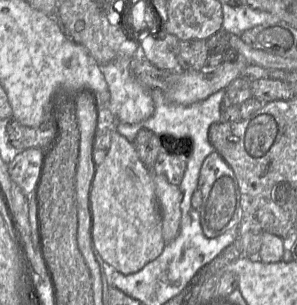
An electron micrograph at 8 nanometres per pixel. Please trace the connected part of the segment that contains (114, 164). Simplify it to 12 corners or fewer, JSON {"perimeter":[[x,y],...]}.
{"perimeter":[[117,125],[96,166],[94,249],[136,273],[166,243],[153,172]]}

